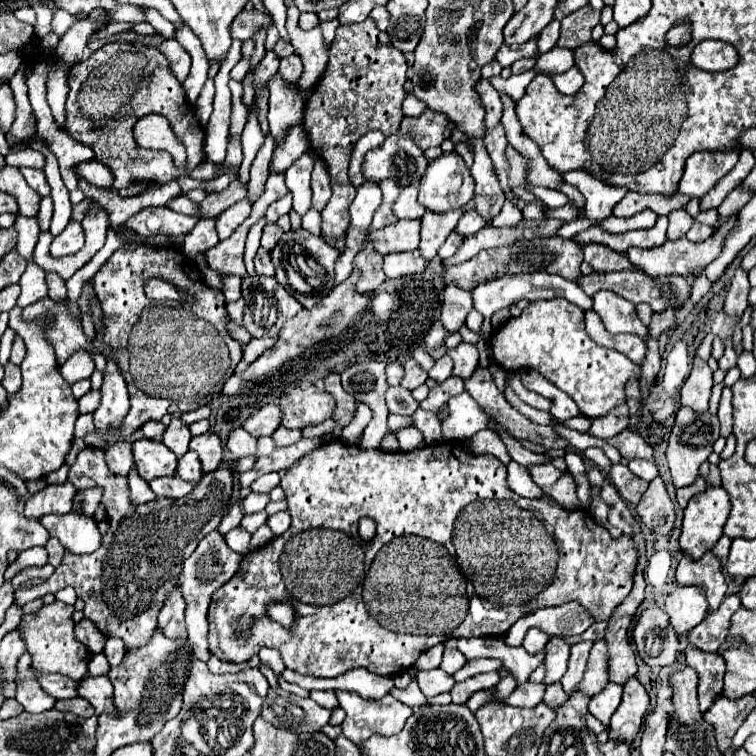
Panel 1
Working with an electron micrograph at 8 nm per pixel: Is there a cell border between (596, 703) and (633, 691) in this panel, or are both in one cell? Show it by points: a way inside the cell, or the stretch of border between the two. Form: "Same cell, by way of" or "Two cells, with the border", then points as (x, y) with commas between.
Two cells, with the border (609, 727), (612, 715), (614, 715), (614, 713), (616, 712), (616, 709), (618, 708), (618, 705), (621, 701), (623, 685)

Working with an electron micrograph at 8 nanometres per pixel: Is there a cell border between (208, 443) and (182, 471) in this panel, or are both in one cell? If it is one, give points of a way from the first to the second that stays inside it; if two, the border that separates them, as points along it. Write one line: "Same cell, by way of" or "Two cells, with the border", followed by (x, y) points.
Two cells, with the border (189, 450), (195, 451), (198, 454), (198, 459), (201, 463), (203, 474)

